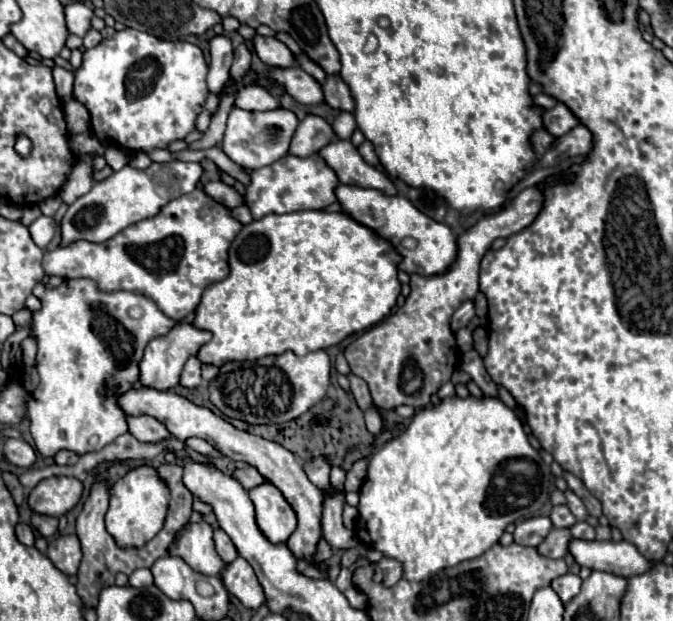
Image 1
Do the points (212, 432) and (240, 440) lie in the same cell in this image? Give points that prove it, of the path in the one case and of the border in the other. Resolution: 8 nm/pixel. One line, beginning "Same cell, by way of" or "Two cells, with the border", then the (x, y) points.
Same cell, by way of (226, 437)

